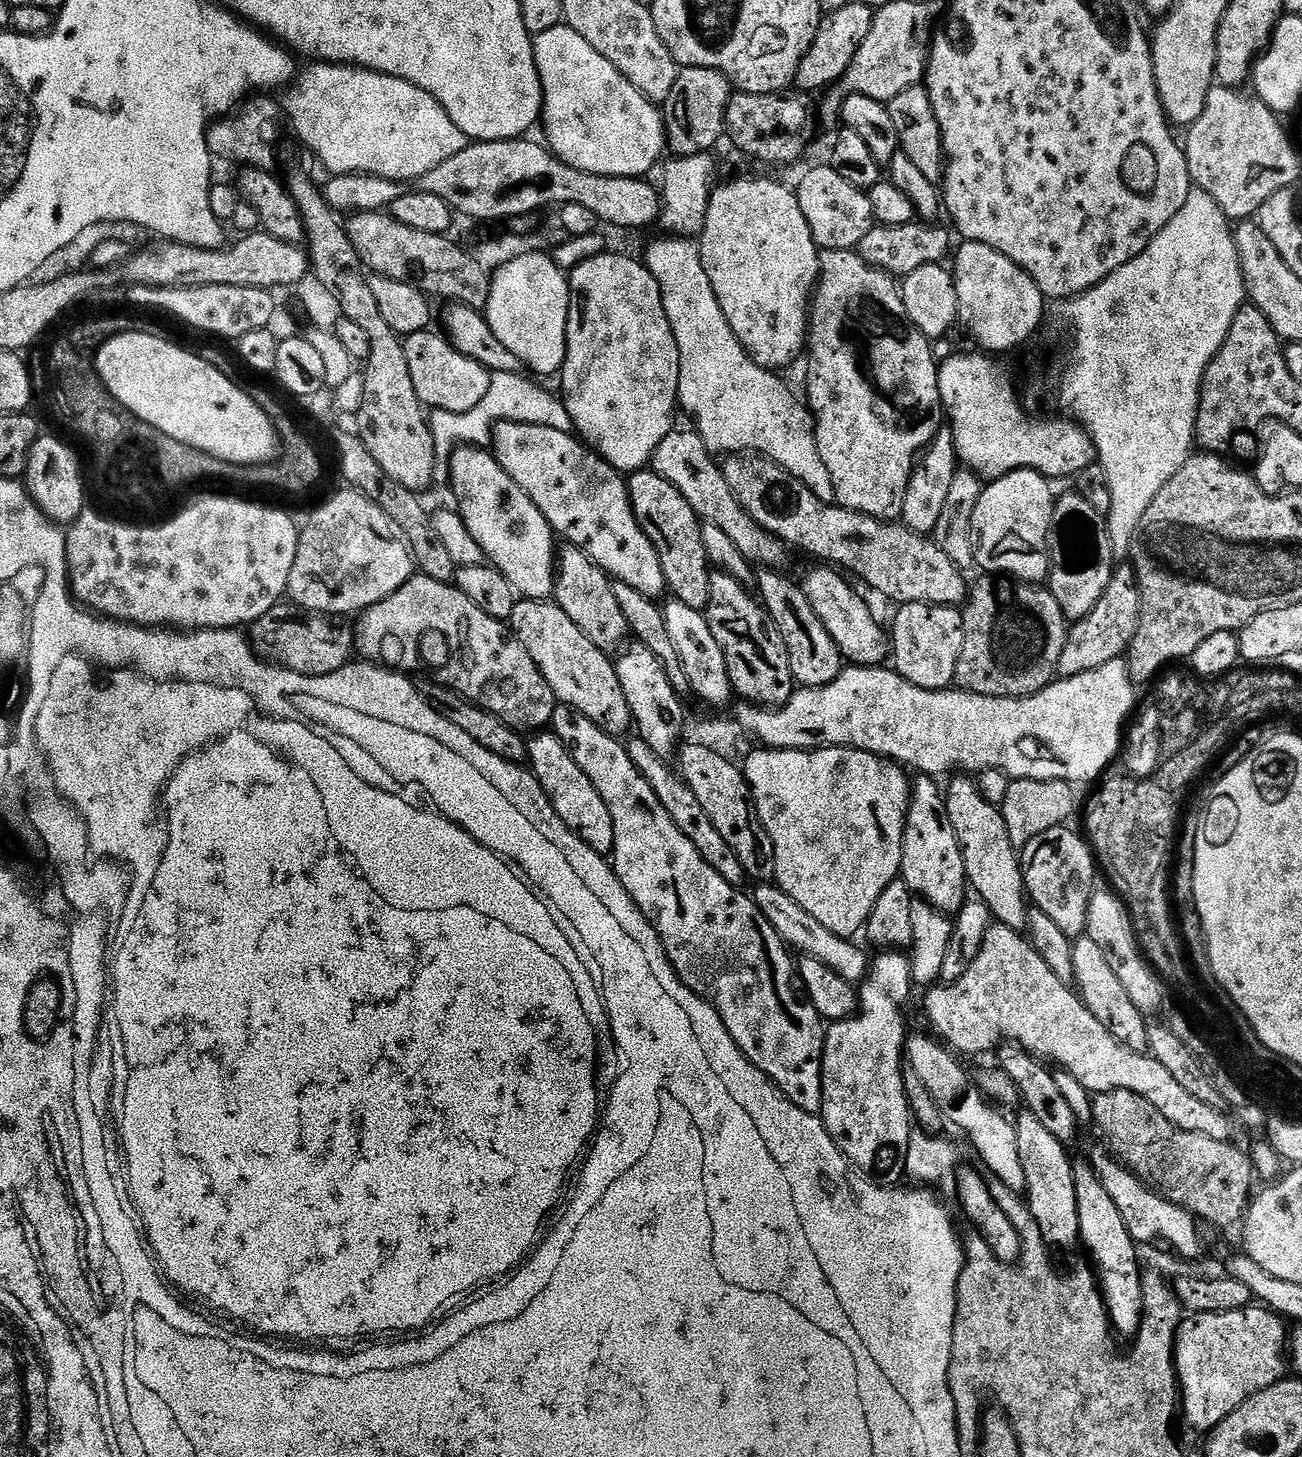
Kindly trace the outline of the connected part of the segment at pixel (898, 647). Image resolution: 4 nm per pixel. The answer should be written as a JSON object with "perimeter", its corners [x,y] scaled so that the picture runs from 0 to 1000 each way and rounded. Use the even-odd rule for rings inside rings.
{"perimeter":[[[710,412],[692,414],[689,419],[684,430],[687,460],[709,472],[717,474],[726,473],[732,466],[740,439],[738,433],[733,431],[733,428],[737,428],[737,421],[734,421],[729,415],[717,415]]]}

